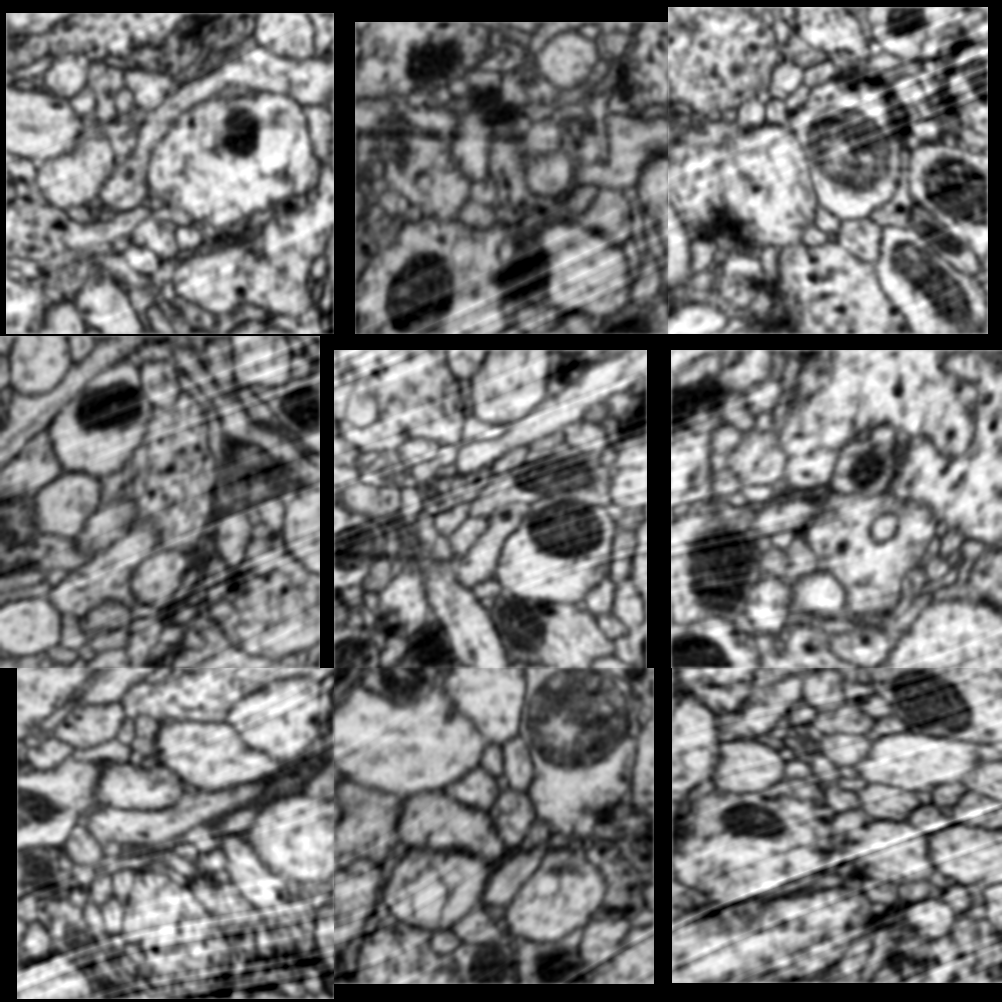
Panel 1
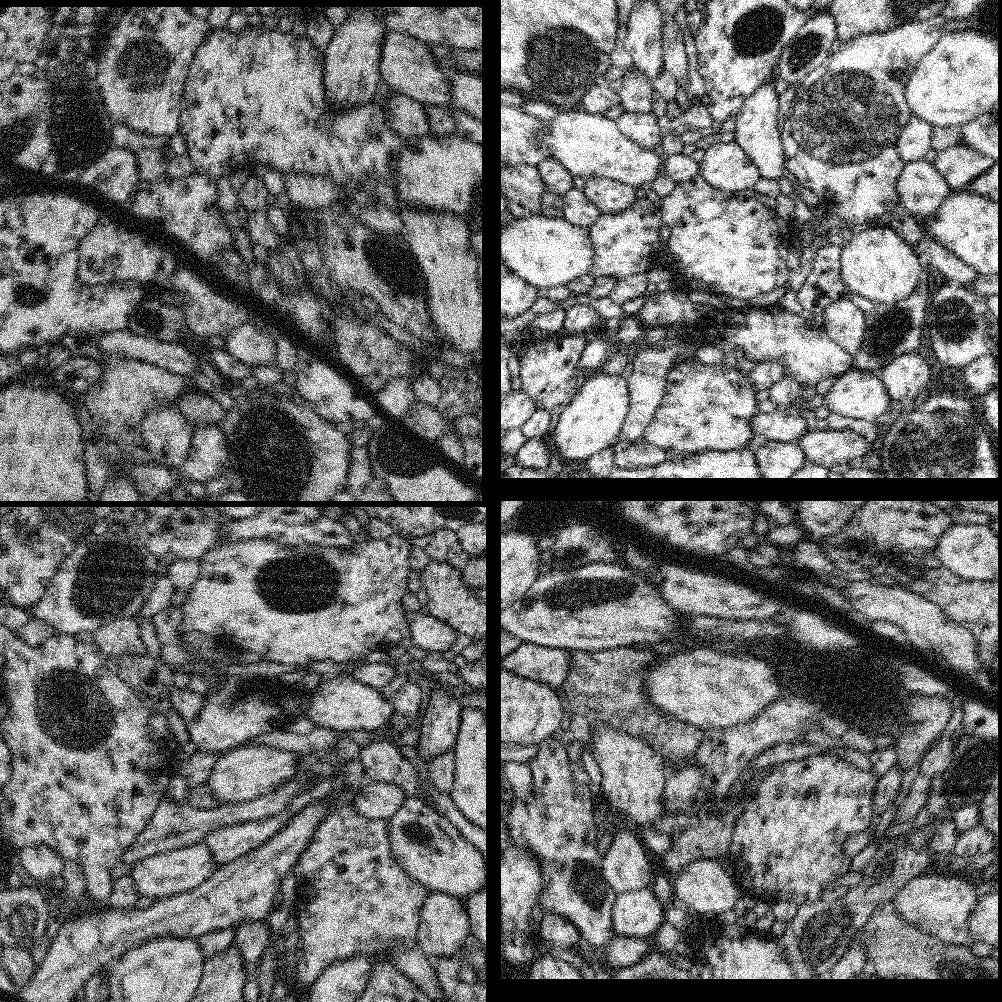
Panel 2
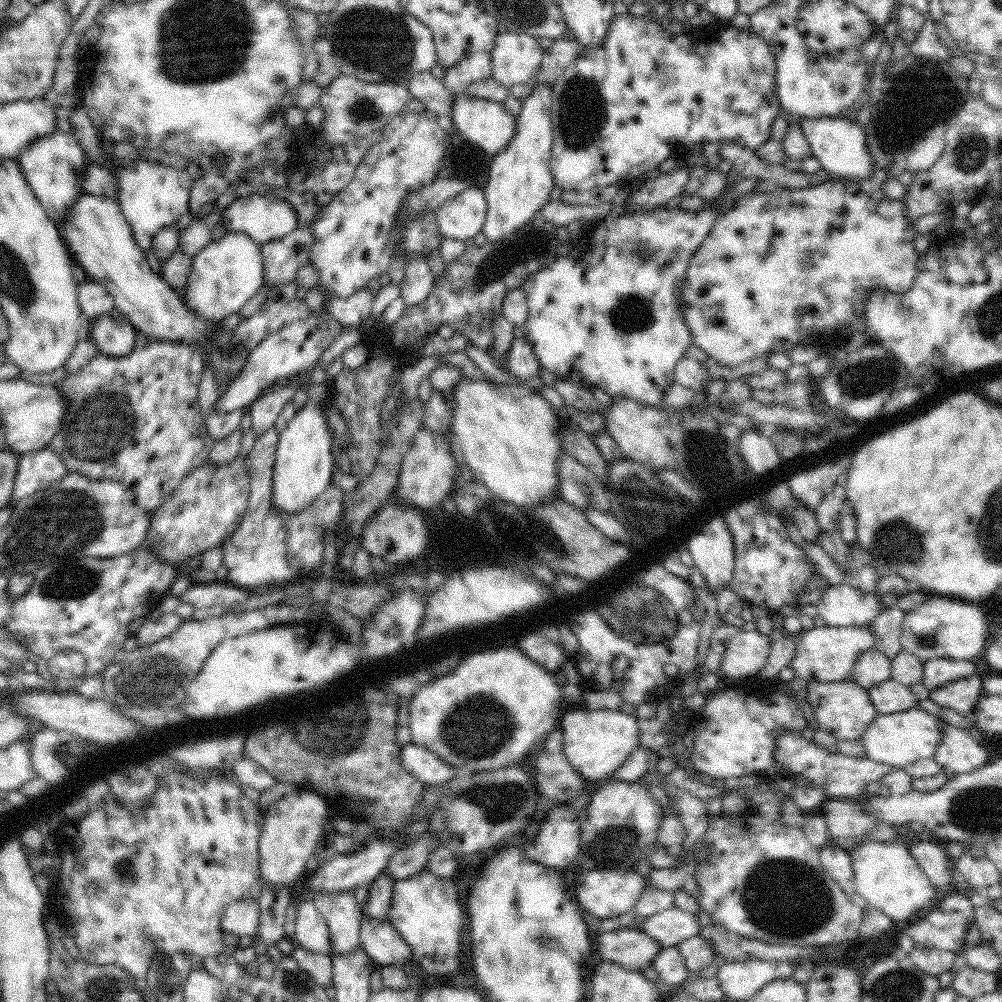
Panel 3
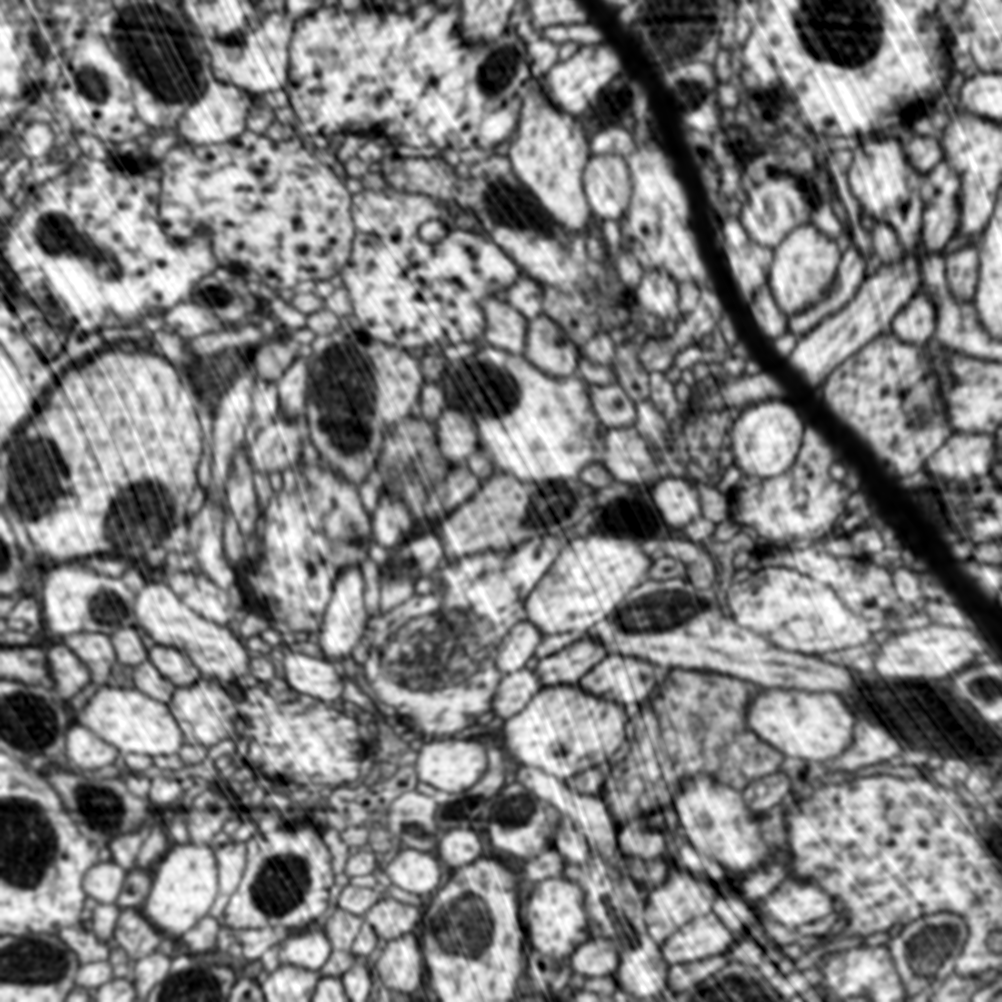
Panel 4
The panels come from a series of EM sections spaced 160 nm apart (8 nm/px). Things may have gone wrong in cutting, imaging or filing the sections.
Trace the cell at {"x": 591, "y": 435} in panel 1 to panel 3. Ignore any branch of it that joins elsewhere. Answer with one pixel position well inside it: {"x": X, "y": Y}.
{"x": 521, "y": 361}

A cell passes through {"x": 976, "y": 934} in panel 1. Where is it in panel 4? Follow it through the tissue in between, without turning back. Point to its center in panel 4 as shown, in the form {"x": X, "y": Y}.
{"x": 124, "y": 849}

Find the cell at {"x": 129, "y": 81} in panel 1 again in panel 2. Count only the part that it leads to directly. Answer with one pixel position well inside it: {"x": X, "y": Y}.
{"x": 309, "y": 604}

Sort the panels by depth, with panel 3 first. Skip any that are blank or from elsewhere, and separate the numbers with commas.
3, 4, 2, 1

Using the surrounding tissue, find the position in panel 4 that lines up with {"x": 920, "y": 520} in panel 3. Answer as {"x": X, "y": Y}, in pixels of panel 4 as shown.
{"x": 131, "y": 470}

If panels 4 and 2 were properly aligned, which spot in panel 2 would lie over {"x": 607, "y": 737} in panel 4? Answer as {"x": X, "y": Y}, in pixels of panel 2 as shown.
{"x": 549, "y": 707}

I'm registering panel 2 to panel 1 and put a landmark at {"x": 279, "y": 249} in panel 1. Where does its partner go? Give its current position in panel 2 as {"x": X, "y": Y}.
{"x": 231, "y": 685}

